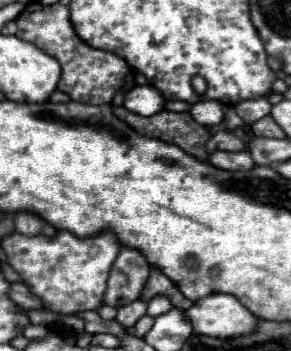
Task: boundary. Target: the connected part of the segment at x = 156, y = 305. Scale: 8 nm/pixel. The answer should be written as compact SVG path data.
M158 296L158 298L152 298L150 302L148 302L148 316L152 316L152 318L156 318L156 316L160 316L160 314L164 314L166 310L170 310L172 308L172 304L170 304L170 300L168 298L162 298L162 296Z

